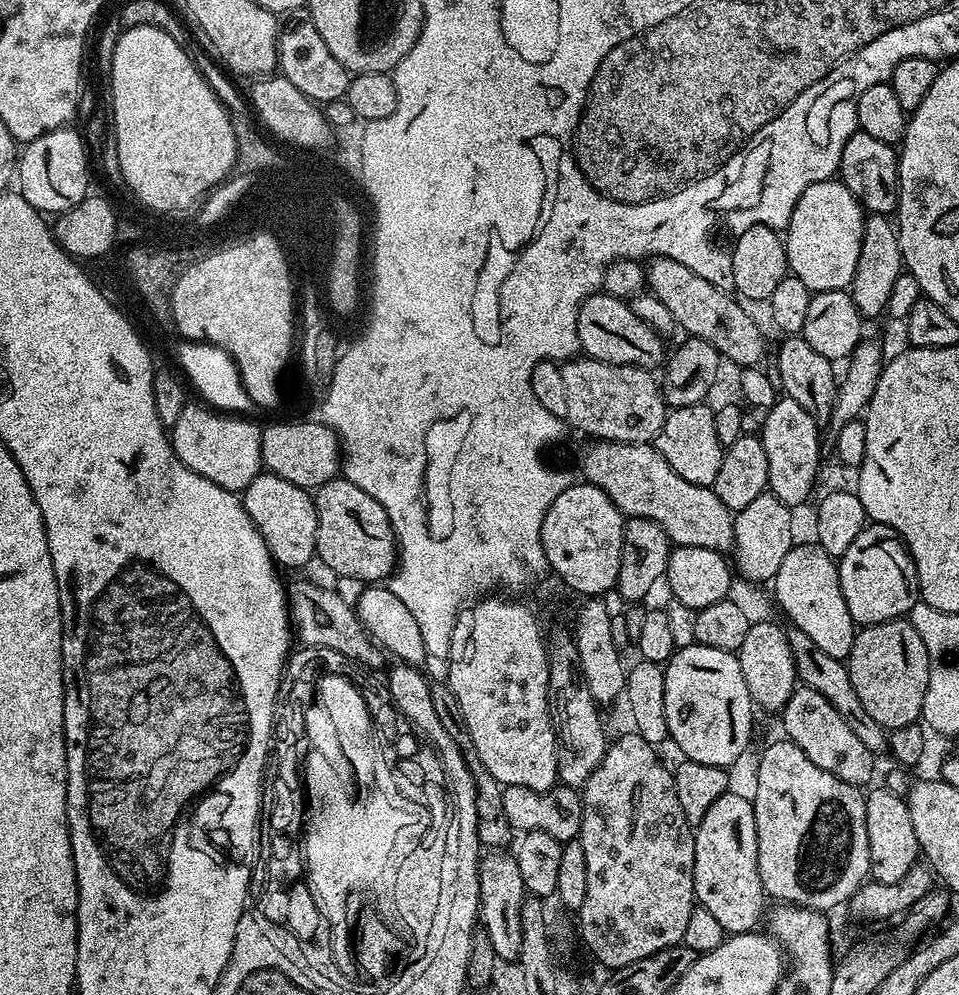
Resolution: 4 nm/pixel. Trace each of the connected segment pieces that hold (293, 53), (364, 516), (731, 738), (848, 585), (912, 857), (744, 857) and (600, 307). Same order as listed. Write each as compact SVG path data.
M307 7L299 8L291 13L288 20L279 25L276 37L276 63L279 75L285 76L302 94L306 94L314 101L327 102L343 100L348 94L350 73L348 69L330 54L326 42L322 42L322 34L318 34L318 26L314 26L312 16Z
M337 478L326 482L315 489L316 513L318 514L318 530L316 531L316 556L330 571L333 577L354 578L361 582L384 582L396 570L398 549L396 547L396 535L392 529L390 518L366 490L358 490L354 482L343 478Z
M695 643L677 648L663 665L666 682L666 726L671 743L680 747L680 756L694 762L706 762L710 766L728 768L748 748L752 736L752 696L742 678L742 666L737 653L714 650L714 646Z
M869 523L850 542L850 550L839 557L838 567L842 598L846 598L846 610L850 610L852 623L857 626L907 617L918 603L920 584L916 580L916 567L904 541L893 528Z
M883 786L876 787L864 797L866 838L870 850L868 870L871 879L889 884L898 882L898 878L906 878L908 871L917 864L921 851L918 838L914 834L914 822L910 822L907 799L898 794L890 794L890 790Z
M729 790L722 794L722 798L718 798L718 802L714 802L714 806L710 806L710 810L706 810L706 818L702 818L702 822L695 825L694 835L694 890L696 891L696 904L703 906L706 910L710 910L710 914L714 914L714 918L722 925L722 930L726 934L735 934L737 932L750 932L757 927L756 923L761 923L762 913L765 911L766 893L762 886L762 878L758 874L758 838L756 837L756 823L754 822L754 810L752 809L752 801L746 795L739 796L735 790Z
M597 294L585 298L578 310L578 338L585 357L607 364L635 364L637 368L652 370L666 356L661 333L639 320L631 307L617 296Z

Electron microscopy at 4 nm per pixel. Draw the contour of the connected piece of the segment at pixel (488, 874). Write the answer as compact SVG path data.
M488 850L480 857L478 866L480 886L480 919L482 930L494 946L497 961L519 961L522 946L522 902L525 898L522 874L518 874L515 855L506 850Z

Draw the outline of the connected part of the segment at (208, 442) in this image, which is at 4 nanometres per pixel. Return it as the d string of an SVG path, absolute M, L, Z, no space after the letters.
M185 403L182 414L178 414L178 422L174 422L170 426L170 439L176 456L186 467L194 470L194 474L202 474L202 478L206 478L231 492L243 493L244 488L250 486L250 482L254 482L254 478L262 471L260 459L261 425L251 424L253 422L251 419L237 418L235 415L213 410L203 403L197 403Z

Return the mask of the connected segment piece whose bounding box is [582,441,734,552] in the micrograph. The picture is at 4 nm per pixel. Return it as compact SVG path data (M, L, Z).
M597 441L594 443L582 456L582 472L584 474L583 479L590 484L598 486L606 495L611 498L611 501L618 506L621 513L628 518L634 517L646 517L650 518L651 521L658 522L663 530L666 532L669 540L680 547L682 545L686 546L698 546L700 549L714 549L716 551L729 551L733 546L733 522L734 516L733 513L729 511L726 506L723 506L722 500L718 498L716 494L712 491L711 488L706 488L698 486L697 484L690 483L686 479L682 478L681 475L678 475L673 467L670 466L668 462L661 456L660 452L657 451L655 445L651 443L642 444L642 443L618 443L616 441Z

